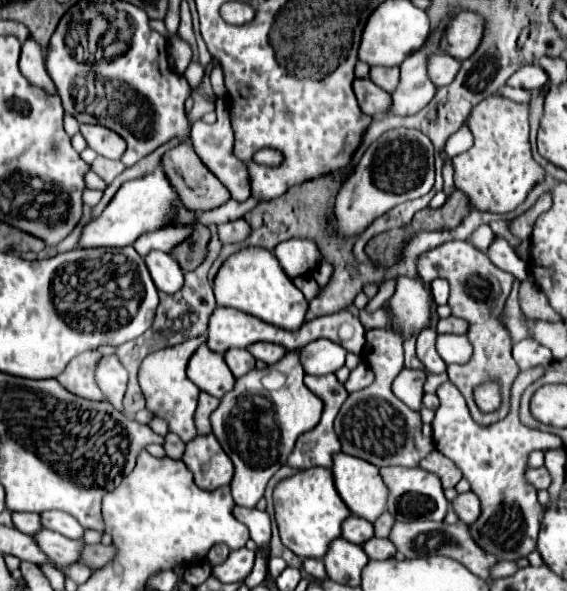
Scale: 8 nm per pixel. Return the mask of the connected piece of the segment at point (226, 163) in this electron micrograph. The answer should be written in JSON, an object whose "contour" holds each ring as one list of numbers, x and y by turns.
{"contour":[[218,105,218,121,214,125,208,125,204,121,194,121,191,126,190,141,194,151,198,153,198,157,202,159,202,163,224,183,224,187,232,193,232,199,236,201,246,201,250,197,250,173,246,163,242,163,234,151,234,131,232,131,232,123,230,123,230,113,226,105]]}

